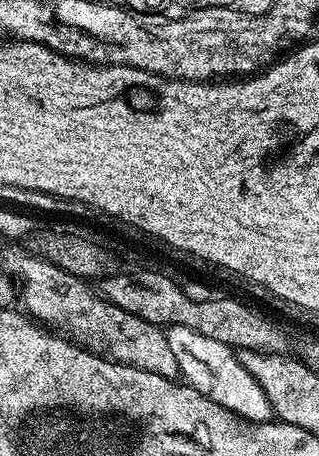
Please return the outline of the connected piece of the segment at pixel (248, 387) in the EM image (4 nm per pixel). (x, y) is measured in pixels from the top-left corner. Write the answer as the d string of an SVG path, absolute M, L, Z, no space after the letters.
M169 327L166 332L169 349L173 357L177 357L179 373L186 386L197 389L197 393L209 397L209 401L221 405L248 424L265 423L272 418L273 412L269 397L265 397L265 389L261 389L253 373L245 369L234 347L221 345L221 341L213 341L213 337L204 337L202 333L197 333L197 329Z

